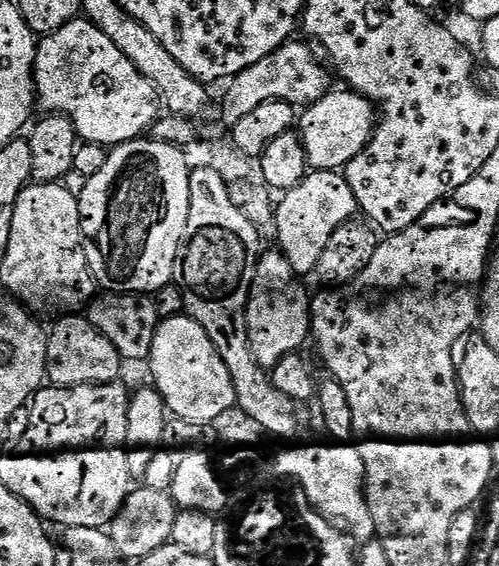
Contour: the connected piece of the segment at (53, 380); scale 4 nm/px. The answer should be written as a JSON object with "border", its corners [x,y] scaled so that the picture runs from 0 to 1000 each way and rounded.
{"border":[[[122,558],[106,576],[106,585],[96,585],[90,606],[94,608],[94,636],[90,638],[90,666],[98,682],[196,682],[206,675],[230,675],[244,666],[242,625],[190,580],[178,571],[176,560],[146,562],[154,558]]]}

